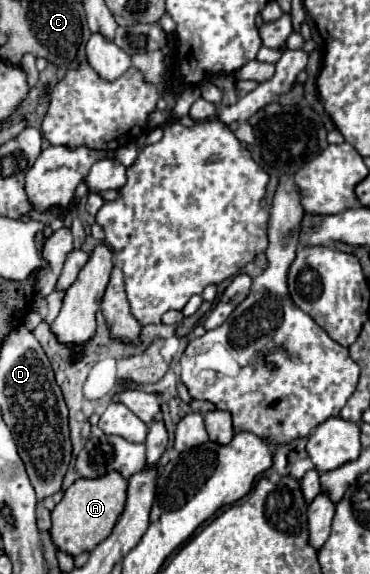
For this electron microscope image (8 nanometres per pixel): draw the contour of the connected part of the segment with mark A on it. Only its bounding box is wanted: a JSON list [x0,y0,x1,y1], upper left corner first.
[50,471,128,557]

